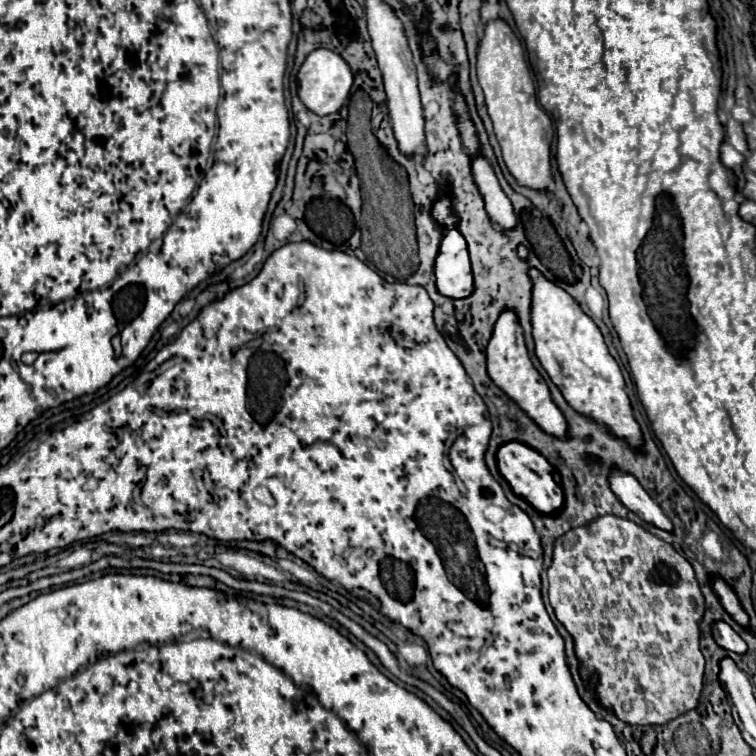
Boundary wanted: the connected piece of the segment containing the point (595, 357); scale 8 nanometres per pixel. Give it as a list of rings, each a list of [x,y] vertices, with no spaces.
[[[532,269],[532,335],[536,343],[536,357],[550,379],[562,391],[564,399],[582,415],[606,425],[610,433],[624,439],[632,447],[642,445],[642,433],[634,421],[628,395],[624,391],[624,377],[608,353],[596,323],[580,309],[580,305],[558,285]]]

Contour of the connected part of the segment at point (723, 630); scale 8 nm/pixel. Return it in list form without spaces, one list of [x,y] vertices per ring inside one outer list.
[[[718,621],[714,627],[712,627],[712,633],[714,633],[714,641],[724,649],[724,651],[732,651],[732,653],[740,653],[744,655],[746,653],[746,643],[740,639],[740,635],[736,631],[732,631],[730,625]]]

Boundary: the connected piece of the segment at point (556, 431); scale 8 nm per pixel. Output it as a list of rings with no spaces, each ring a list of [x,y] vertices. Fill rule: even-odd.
[[[504,311],[500,315],[500,319],[496,321],[486,355],[488,355],[488,375],[492,377],[492,381],[496,381],[496,385],[500,389],[504,389],[504,393],[508,393],[508,397],[512,397],[512,401],[516,401],[520,405],[520,409],[524,409],[528,413],[528,417],[532,417],[532,421],[536,421],[536,425],[540,425],[540,429],[564,439],[566,437],[566,419],[564,419],[562,411],[554,405],[546,381],[540,377],[540,373],[536,371],[536,367],[530,361],[530,355],[528,355],[528,349],[524,343],[524,335],[522,335],[522,327],[520,327],[514,311]]]

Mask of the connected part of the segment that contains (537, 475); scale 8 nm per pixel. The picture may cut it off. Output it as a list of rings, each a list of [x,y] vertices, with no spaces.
[[[510,441],[510,443],[500,445],[500,449],[496,453],[496,459],[498,459],[500,473],[510,483],[512,491],[518,497],[526,499],[536,511],[554,513],[562,507],[564,495],[562,495],[560,477],[556,479],[556,469],[548,461],[544,461],[544,457],[540,453],[536,453],[532,447],[520,443],[520,441]]]

